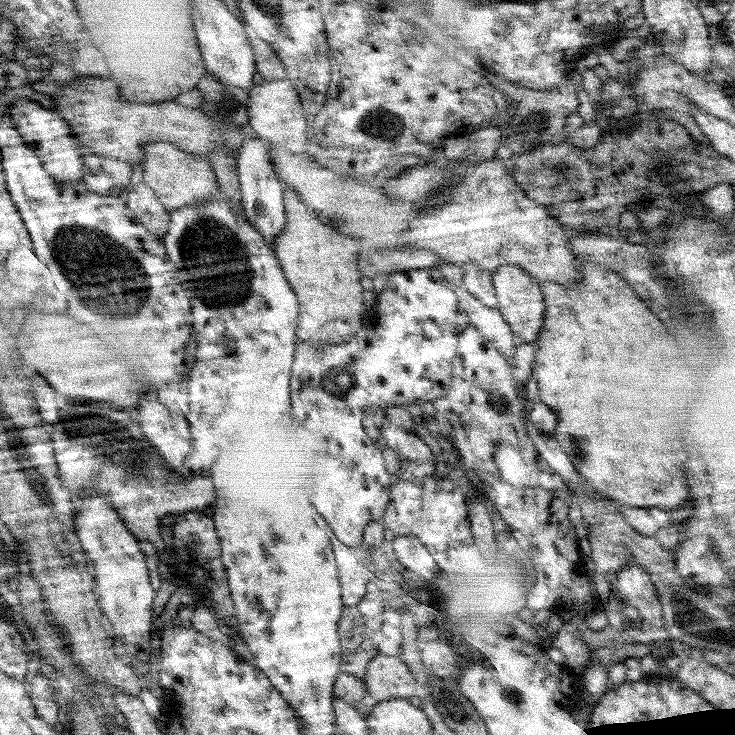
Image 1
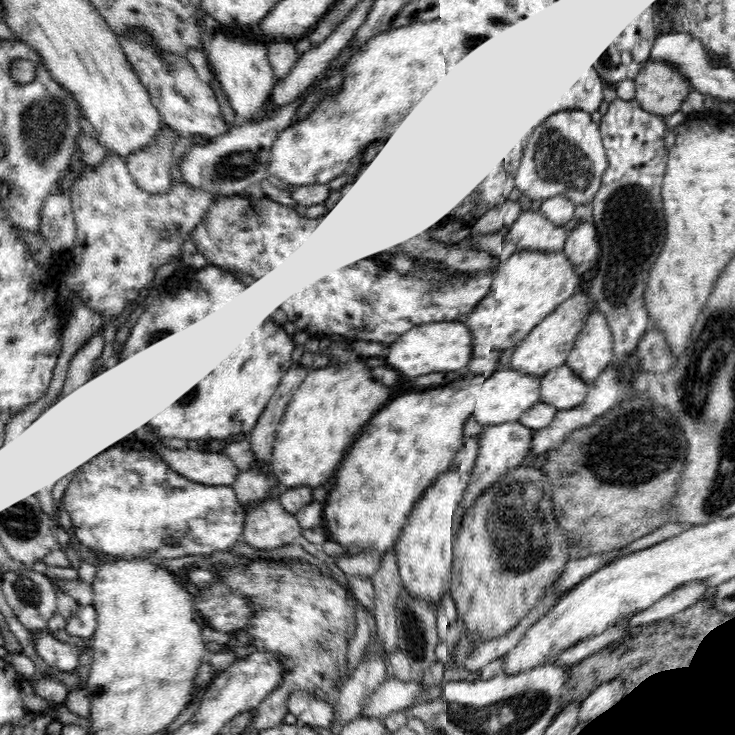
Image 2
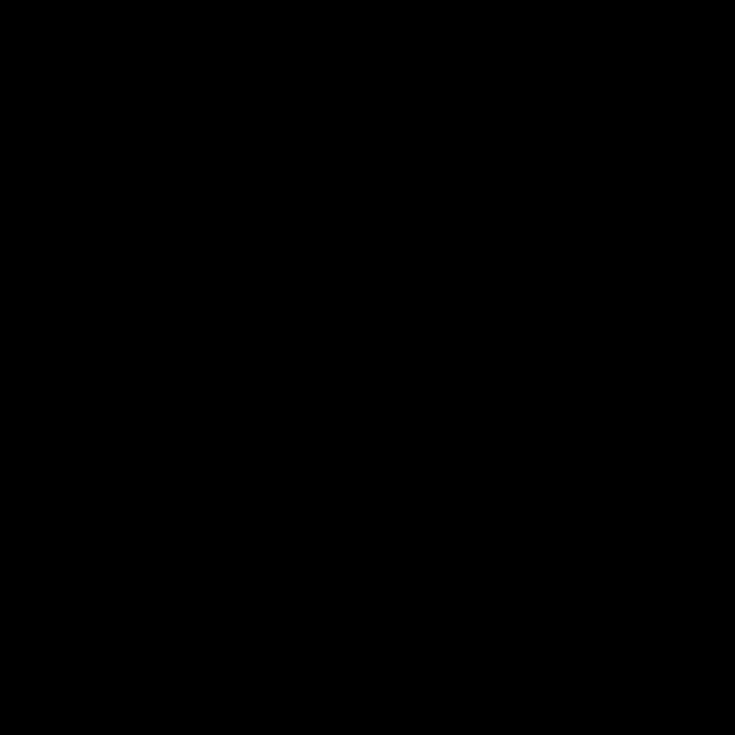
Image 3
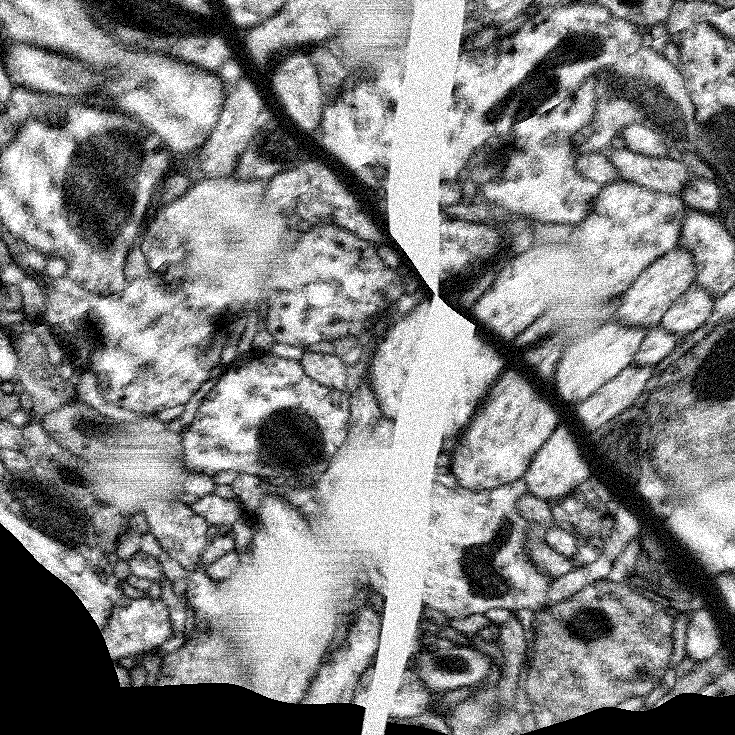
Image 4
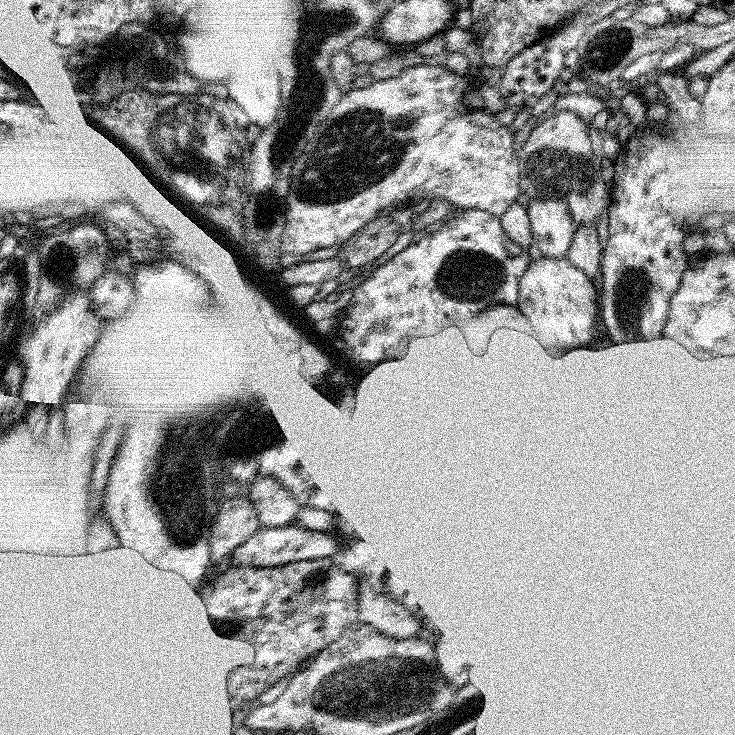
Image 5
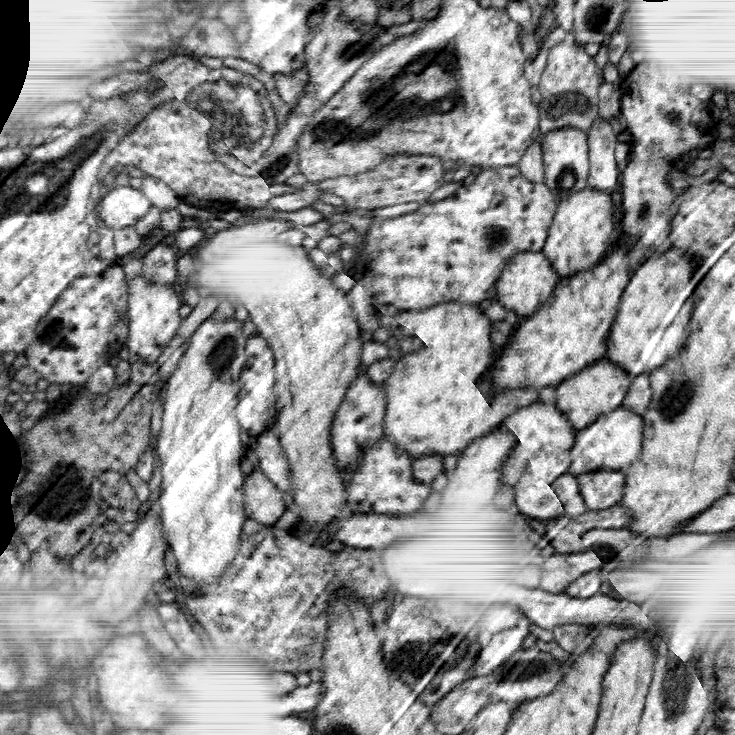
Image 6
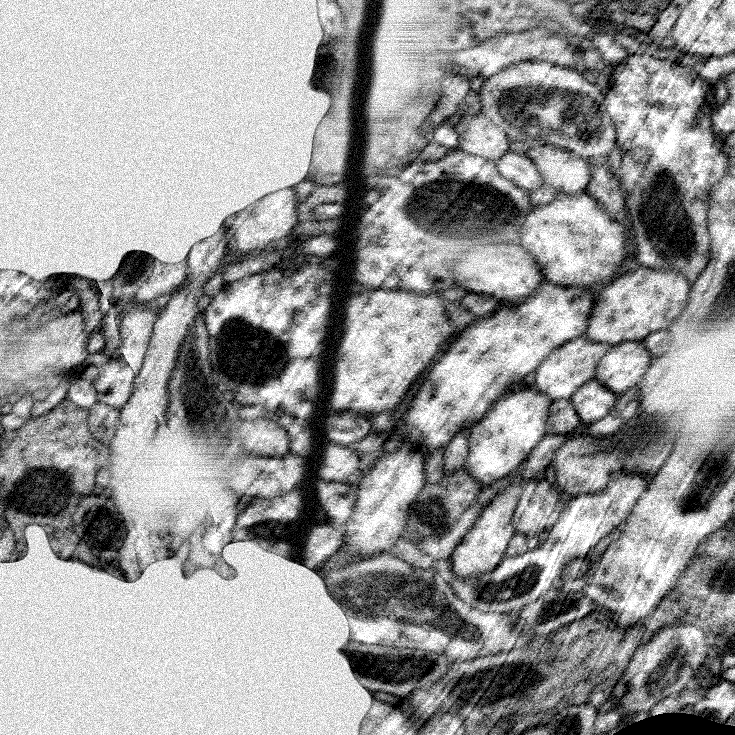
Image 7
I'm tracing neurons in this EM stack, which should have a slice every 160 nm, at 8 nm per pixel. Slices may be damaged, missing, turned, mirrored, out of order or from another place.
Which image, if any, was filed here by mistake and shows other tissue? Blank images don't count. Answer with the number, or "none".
1

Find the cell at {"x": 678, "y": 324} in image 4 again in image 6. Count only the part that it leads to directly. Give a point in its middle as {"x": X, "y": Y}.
{"x": 602, "y": 490}

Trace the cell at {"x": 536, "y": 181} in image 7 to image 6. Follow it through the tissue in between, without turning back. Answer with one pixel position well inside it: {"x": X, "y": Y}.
{"x": 531, "y": 164}

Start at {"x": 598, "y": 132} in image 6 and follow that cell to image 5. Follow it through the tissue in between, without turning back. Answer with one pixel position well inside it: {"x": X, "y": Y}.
{"x": 584, "y": 253}

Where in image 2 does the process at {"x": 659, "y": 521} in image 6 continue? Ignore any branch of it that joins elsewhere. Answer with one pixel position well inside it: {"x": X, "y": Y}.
{"x": 717, "y": 201}

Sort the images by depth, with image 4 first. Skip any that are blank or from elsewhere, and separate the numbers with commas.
4, 2, 7, 5, 6

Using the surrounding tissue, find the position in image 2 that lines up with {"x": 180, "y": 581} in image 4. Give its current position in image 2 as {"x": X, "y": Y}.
{"x": 21, "y": 654}

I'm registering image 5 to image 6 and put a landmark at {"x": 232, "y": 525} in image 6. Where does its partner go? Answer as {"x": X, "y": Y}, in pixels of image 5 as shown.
{"x": 190, "y": 562}

